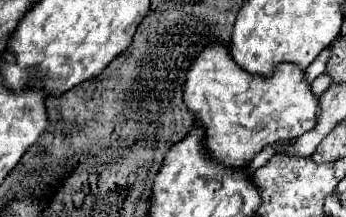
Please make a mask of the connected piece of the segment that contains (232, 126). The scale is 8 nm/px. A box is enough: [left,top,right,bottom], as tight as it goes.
[183,46,319,168]

